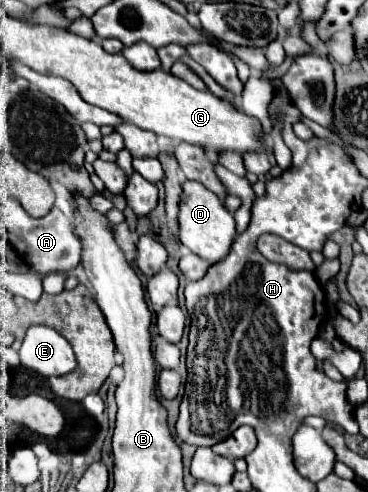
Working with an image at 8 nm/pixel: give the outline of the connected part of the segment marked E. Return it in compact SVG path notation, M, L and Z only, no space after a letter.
M31 326L27 330L19 358L21 366L45 378L65 376L77 366L71 344L49 326Z

